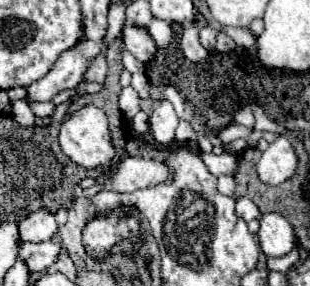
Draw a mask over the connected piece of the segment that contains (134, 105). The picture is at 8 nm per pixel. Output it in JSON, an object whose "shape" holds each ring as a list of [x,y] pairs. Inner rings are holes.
{"shape":[[[124,87],[119,97],[119,107],[123,116],[132,119],[140,110],[140,101],[138,94],[131,87]]]}

